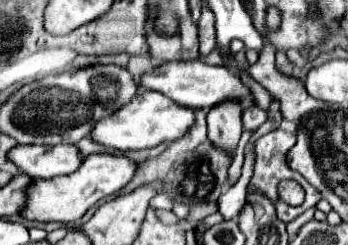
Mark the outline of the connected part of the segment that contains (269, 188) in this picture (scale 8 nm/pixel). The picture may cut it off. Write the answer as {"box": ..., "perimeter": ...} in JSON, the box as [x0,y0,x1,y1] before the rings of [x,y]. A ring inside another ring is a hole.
{"box":[248,130,320,222],"perimeter":[[[272,130],[272,132],[268,132],[268,134],[264,134],[264,136],[260,136],[258,140],[256,140],[256,144],[254,144],[254,156],[256,156],[256,162],[254,162],[254,174],[252,174],[252,178],[250,178],[250,184],[248,184],[248,188],[252,188],[252,190],[258,190],[260,194],[266,194],[266,198],[270,198],[272,202],[274,202],[274,208],[276,208],[276,214],[278,214],[278,218],[282,220],[282,222],[290,222],[290,220],[294,220],[298,214],[302,214],[304,210],[308,210],[310,206],[316,206],[316,202],[320,200],[320,194],[318,194],[318,190],[314,188],[314,186],[310,186],[310,182],[306,182],[298,172],[294,172],[294,170],[290,170],[288,168],[288,164],[286,164],[286,152],[294,146],[294,142],[296,142],[296,136],[294,134],[290,134],[290,132],[284,132],[284,130]],[[286,178],[292,178],[292,180],[296,180],[302,188],[304,188],[304,192],[306,192],[306,200],[304,200],[304,204],[300,204],[300,206],[288,206],[288,204],[284,204],[282,200],[278,200],[278,192],[276,192],[276,184],[280,182],[280,180],[286,180]]]}

